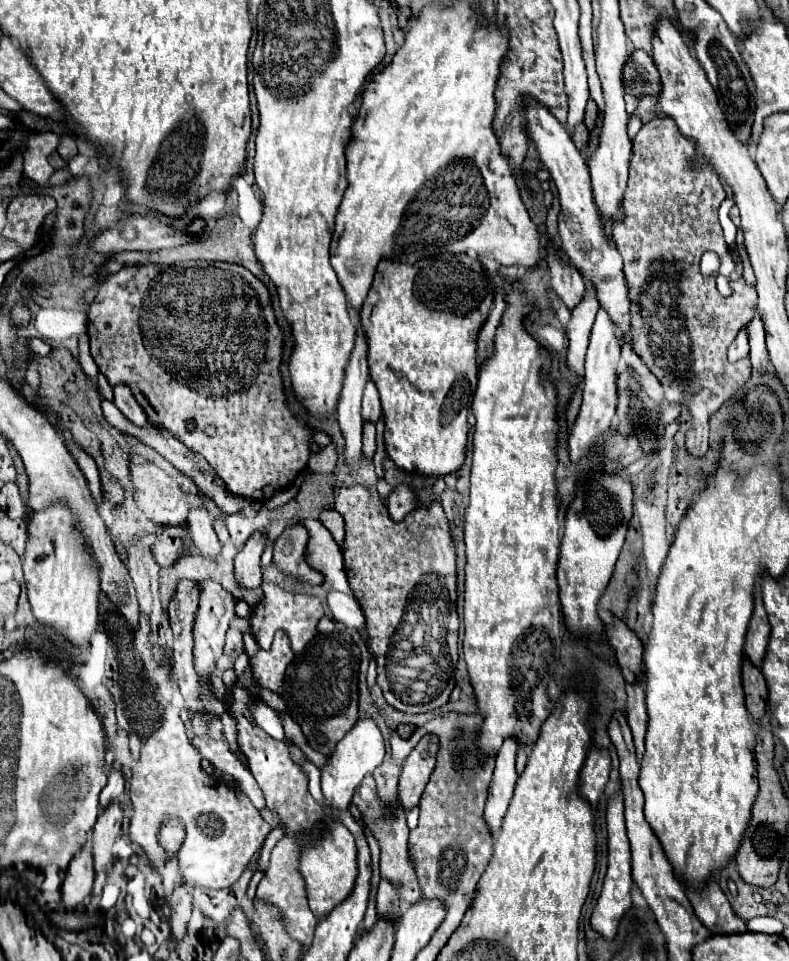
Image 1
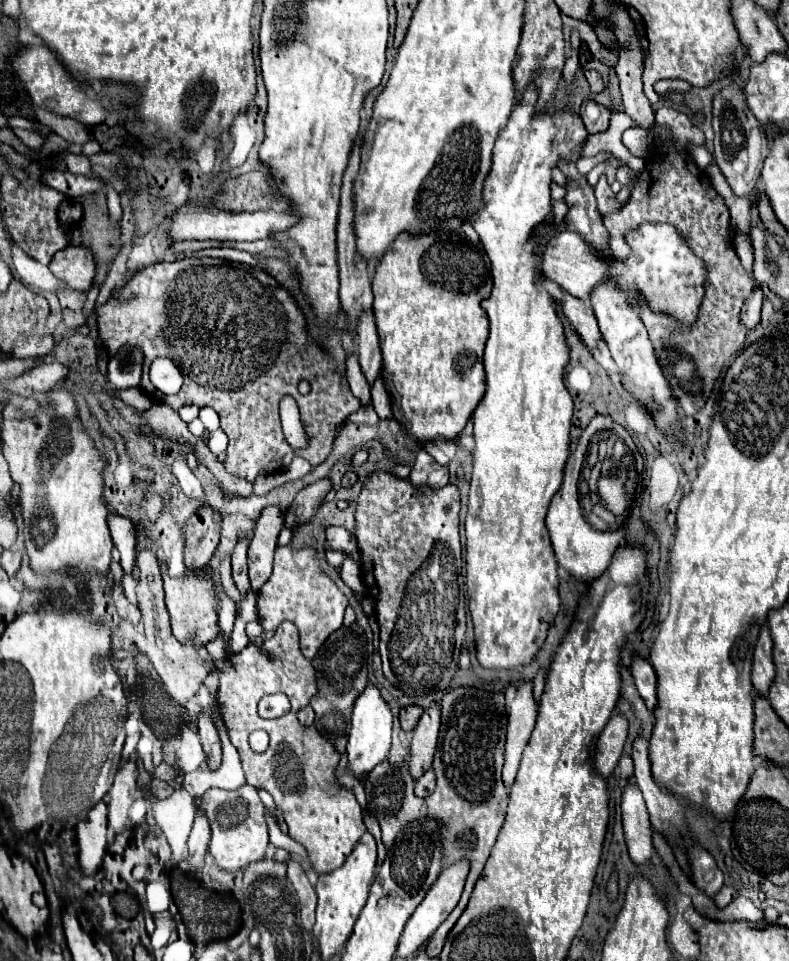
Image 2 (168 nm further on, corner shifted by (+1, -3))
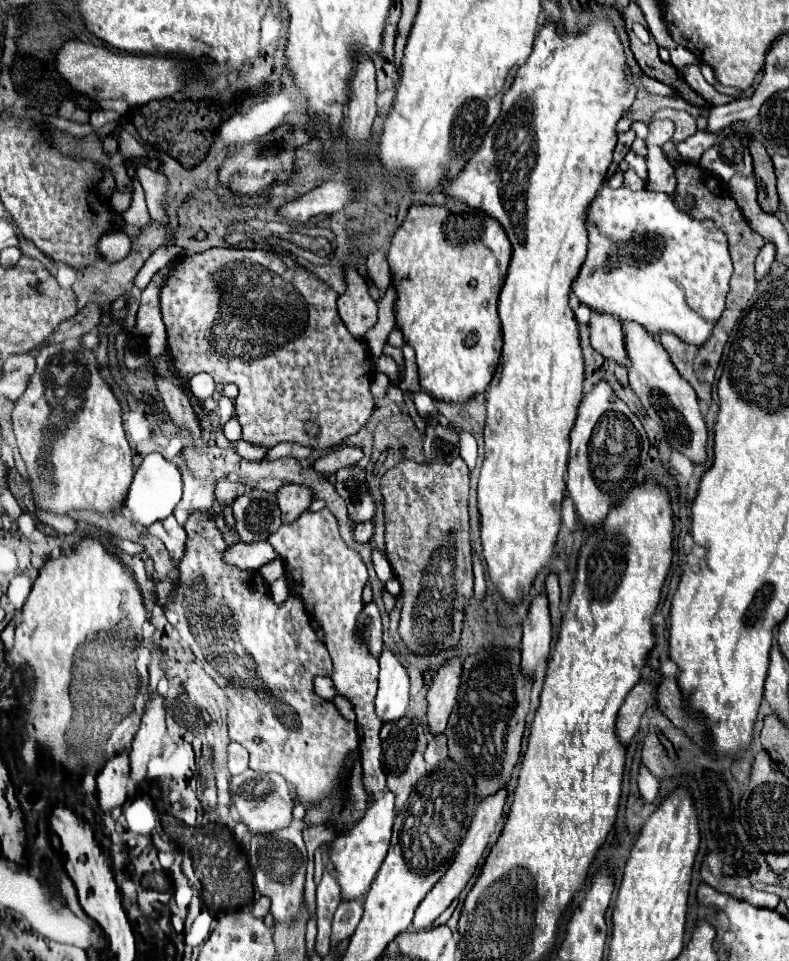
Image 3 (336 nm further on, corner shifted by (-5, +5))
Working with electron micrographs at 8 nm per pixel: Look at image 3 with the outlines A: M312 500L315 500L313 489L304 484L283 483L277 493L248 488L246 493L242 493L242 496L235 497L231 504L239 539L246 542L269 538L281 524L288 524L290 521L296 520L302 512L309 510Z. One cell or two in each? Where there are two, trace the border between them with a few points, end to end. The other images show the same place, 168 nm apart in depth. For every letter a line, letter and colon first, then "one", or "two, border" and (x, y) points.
A: two, border (277, 493), (276, 501), (280, 511), (280, 519), (283, 523)

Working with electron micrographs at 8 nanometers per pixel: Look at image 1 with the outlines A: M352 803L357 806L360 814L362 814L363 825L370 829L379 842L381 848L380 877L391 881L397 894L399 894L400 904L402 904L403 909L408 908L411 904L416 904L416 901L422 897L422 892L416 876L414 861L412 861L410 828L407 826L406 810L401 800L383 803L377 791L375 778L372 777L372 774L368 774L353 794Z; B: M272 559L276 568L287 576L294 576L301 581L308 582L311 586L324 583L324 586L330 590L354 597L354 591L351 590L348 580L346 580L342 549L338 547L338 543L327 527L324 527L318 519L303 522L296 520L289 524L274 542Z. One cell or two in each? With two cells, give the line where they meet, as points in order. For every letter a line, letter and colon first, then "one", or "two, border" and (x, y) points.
A: one
B: two, border (303, 522), (308, 532), (305, 559), (321, 574), (324, 582)

